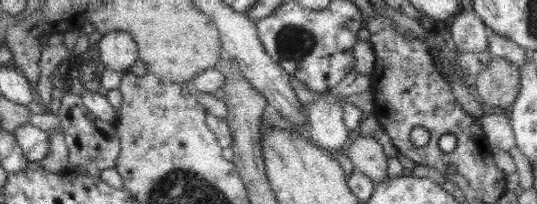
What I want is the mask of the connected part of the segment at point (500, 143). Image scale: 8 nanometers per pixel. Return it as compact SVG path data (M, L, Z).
M504 113L484 114L479 117L479 120L482 132L492 149L498 147L504 152L509 152L516 146L509 117L505 116Z

